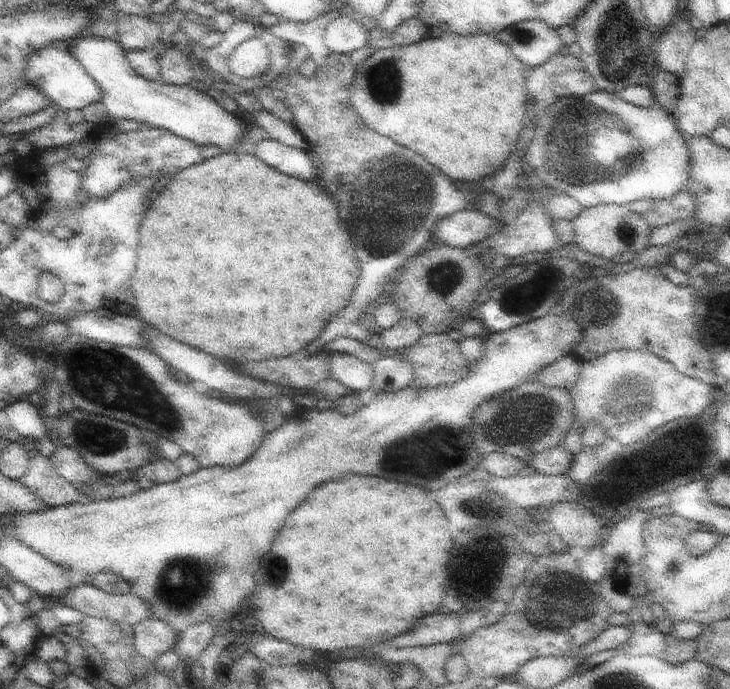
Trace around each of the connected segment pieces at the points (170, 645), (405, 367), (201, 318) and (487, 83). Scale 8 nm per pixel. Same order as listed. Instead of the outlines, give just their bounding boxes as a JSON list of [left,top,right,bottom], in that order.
[[133,617,179,663],[372,356,414,392],[132,150,361,363],[351,32,529,184]]

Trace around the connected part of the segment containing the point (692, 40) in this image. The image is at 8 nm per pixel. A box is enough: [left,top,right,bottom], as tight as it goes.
[657,13,697,78]

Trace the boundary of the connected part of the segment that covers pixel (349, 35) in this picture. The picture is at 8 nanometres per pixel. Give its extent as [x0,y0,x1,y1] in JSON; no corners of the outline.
[324,16,368,55]

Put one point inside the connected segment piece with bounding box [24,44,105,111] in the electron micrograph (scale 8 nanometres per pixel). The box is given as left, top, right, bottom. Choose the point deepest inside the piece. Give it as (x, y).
(60, 76)

